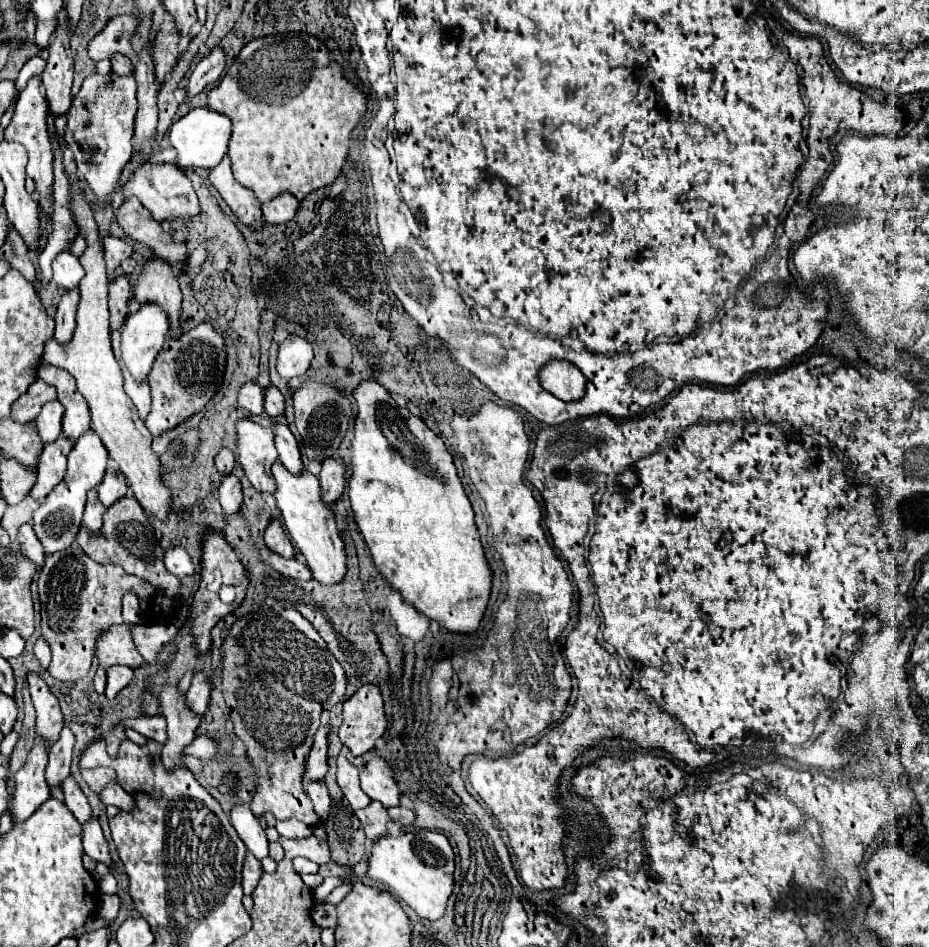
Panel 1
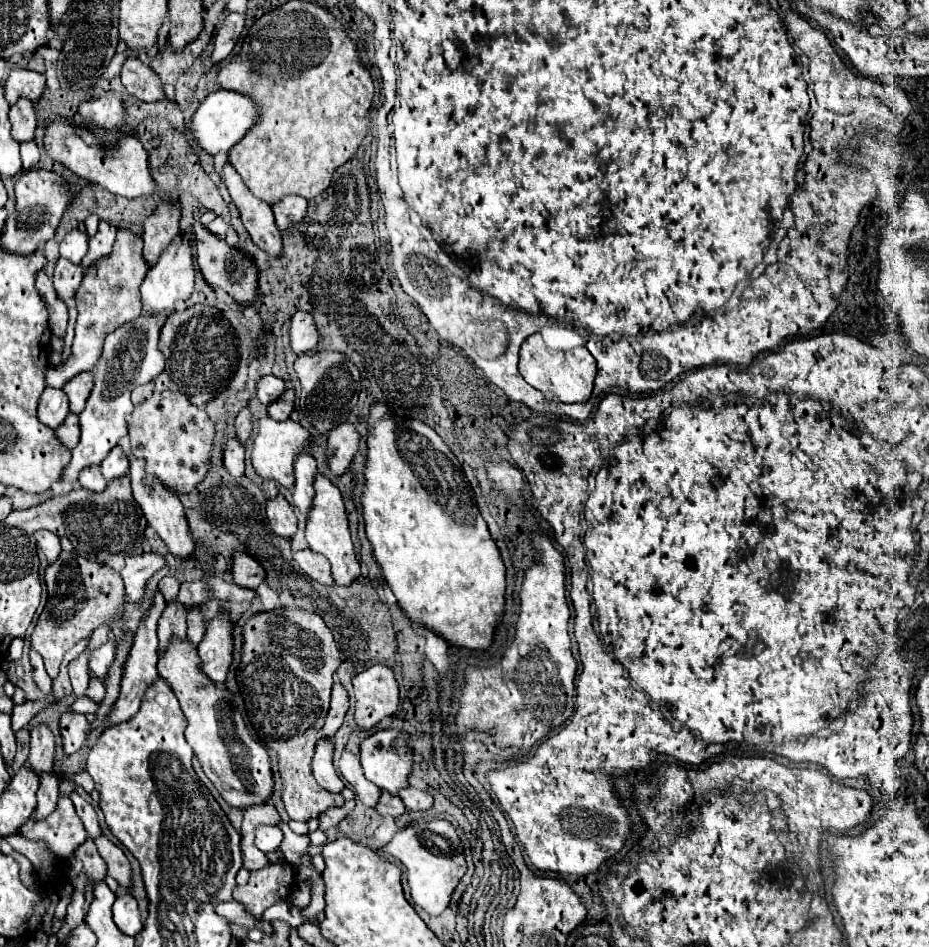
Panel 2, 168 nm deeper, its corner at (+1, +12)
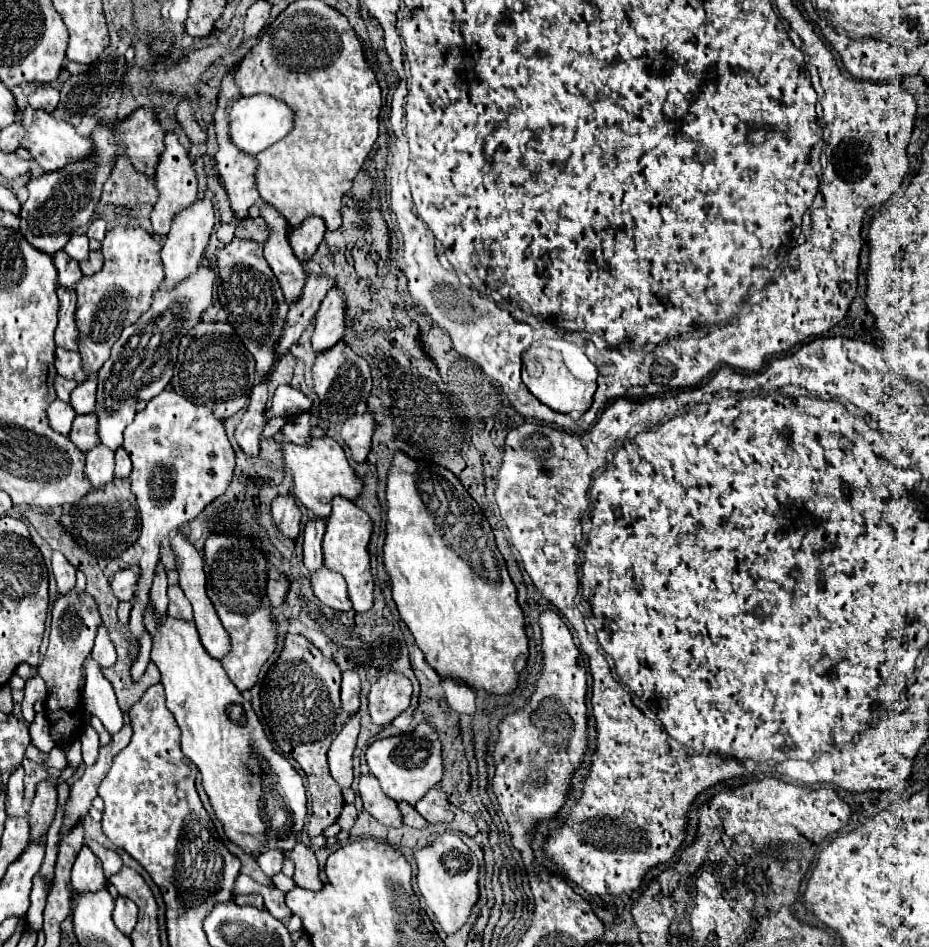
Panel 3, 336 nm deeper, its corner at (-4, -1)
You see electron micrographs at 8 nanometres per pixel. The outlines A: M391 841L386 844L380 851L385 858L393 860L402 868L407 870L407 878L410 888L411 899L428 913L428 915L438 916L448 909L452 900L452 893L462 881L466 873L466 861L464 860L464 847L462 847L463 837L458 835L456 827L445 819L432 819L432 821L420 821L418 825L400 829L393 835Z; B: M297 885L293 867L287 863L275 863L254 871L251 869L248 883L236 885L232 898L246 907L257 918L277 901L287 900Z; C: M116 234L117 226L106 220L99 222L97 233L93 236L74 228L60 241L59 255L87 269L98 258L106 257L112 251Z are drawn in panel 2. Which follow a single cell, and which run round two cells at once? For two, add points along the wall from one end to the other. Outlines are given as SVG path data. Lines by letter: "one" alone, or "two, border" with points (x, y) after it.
A: one
B: one
C: two, border (89, 236), (87, 238), (87, 250), (80, 260), (81, 263)

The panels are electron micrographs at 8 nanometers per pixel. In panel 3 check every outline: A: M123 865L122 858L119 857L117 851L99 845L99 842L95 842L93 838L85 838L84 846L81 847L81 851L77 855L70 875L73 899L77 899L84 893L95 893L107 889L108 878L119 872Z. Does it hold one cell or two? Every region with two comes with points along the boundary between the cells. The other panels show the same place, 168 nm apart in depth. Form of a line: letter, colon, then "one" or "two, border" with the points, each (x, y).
A: two, border (84, 845), (98, 857), (103, 873), (107, 878)

